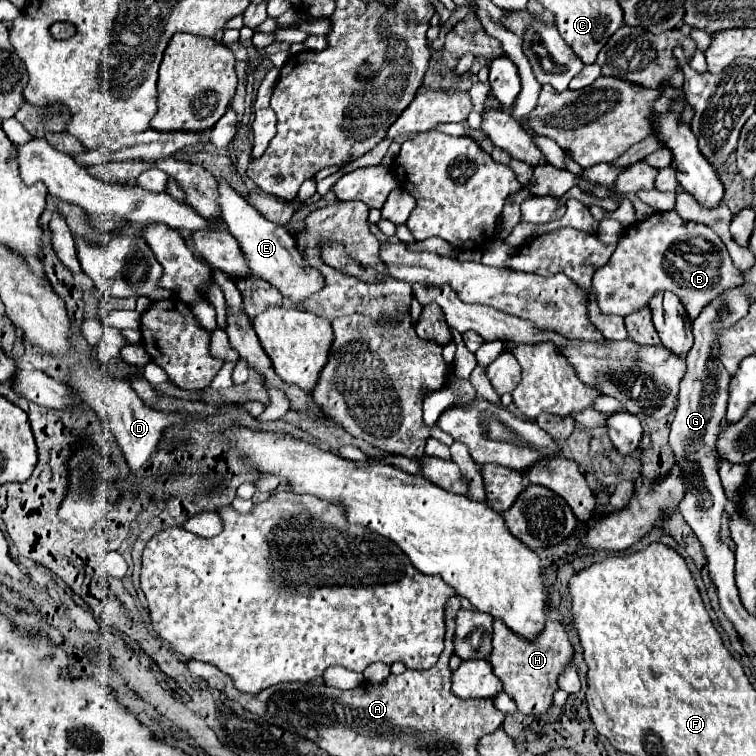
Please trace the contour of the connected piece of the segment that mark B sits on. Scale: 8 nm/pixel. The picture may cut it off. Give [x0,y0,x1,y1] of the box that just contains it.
[591,211,743,319]

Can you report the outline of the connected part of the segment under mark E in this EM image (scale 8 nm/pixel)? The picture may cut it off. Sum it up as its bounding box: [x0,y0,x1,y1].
[215,179,323,305]

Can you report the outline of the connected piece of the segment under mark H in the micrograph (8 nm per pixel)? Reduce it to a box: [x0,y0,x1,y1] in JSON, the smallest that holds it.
[489,607,573,715]

